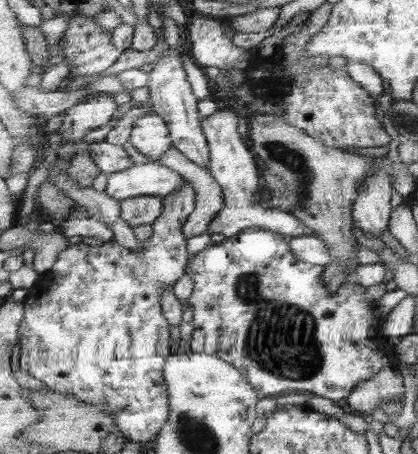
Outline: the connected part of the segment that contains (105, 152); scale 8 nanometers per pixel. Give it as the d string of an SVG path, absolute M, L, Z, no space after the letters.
M106 140L98 141L89 145L97 166L103 173L113 174L127 170L135 165L133 158L127 153L122 145L115 145Z

